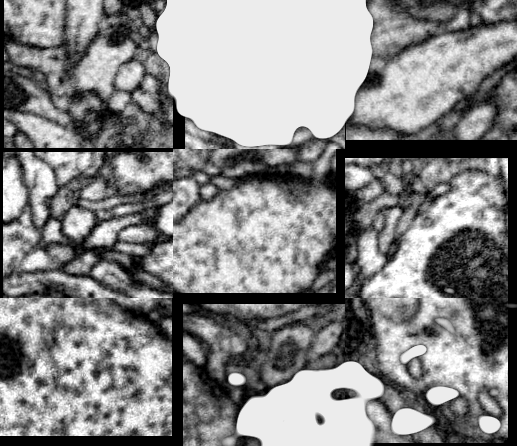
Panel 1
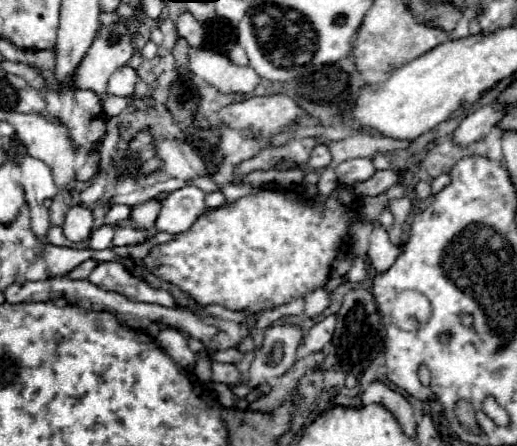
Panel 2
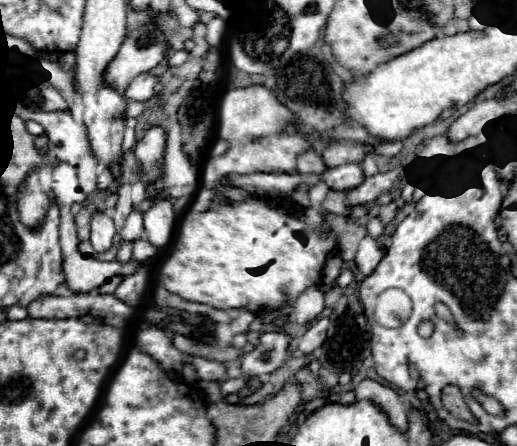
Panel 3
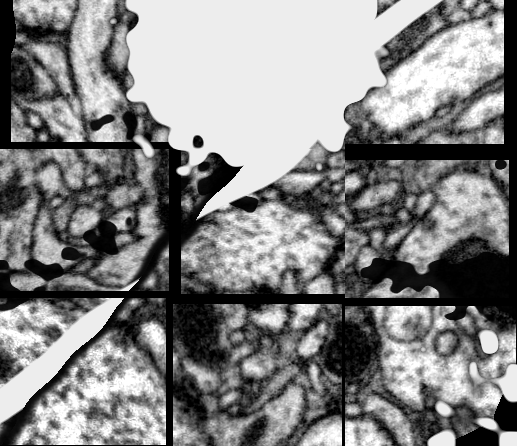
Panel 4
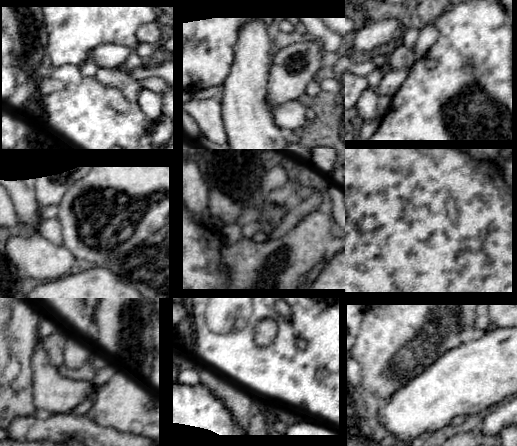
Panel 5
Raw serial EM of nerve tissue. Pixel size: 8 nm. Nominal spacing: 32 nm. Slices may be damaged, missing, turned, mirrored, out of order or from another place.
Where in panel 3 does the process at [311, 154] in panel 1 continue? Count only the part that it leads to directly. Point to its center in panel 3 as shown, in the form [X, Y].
[311, 163]

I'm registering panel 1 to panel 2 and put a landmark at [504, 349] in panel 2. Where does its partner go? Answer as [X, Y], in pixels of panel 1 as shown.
[497, 343]

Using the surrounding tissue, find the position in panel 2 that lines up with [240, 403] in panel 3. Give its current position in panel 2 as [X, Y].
[249, 407]

